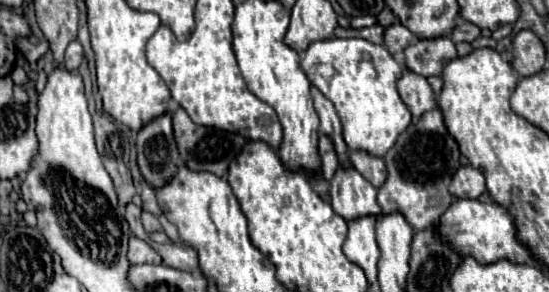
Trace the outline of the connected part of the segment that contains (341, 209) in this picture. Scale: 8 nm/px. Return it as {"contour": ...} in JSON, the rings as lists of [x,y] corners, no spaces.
{"contour":[[[339,167],[335,177],[331,179],[331,207],[345,221],[351,221],[351,217],[363,217],[363,213],[379,217],[381,209],[375,201],[375,193],[377,189],[353,167]]]}

